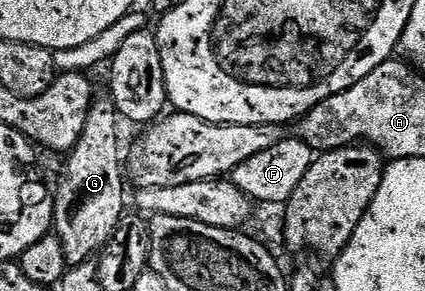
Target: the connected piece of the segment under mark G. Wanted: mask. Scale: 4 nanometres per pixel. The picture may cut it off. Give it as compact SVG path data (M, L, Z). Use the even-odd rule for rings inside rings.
M108 94L95 95L84 130L74 149L65 157L66 165L53 193L52 232L60 238L60 246L64 246L67 265L95 259L112 238L127 211L127 181L124 179L124 156L118 153L118 124L120 117L114 99Z

